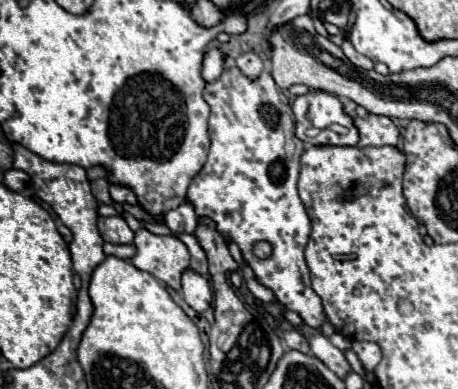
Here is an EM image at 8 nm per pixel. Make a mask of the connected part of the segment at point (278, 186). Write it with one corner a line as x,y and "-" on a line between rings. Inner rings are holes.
239,68
225,70
217,82
207,84
205,102
211,106
211,116
209,116
211,148
209,148
207,162
191,180
187,200
195,206
197,216
207,214
207,218
211,218
219,226
223,238
227,240
231,238
239,244
243,258
253,268
257,280
269,290
273,290
273,294
287,310
297,312
303,324
319,330
327,322
327,316
323,312
321,298
311,288
309,268
303,258
303,250
311,232
311,222
297,194
299,158
303,154
303,142
295,136
293,110
285,94
275,86
275,80
271,78
269,72
263,72
257,80
249,80
247,76
241,74
-
255,242
269,242
273,248
271,256
265,260
257,258
253,254

